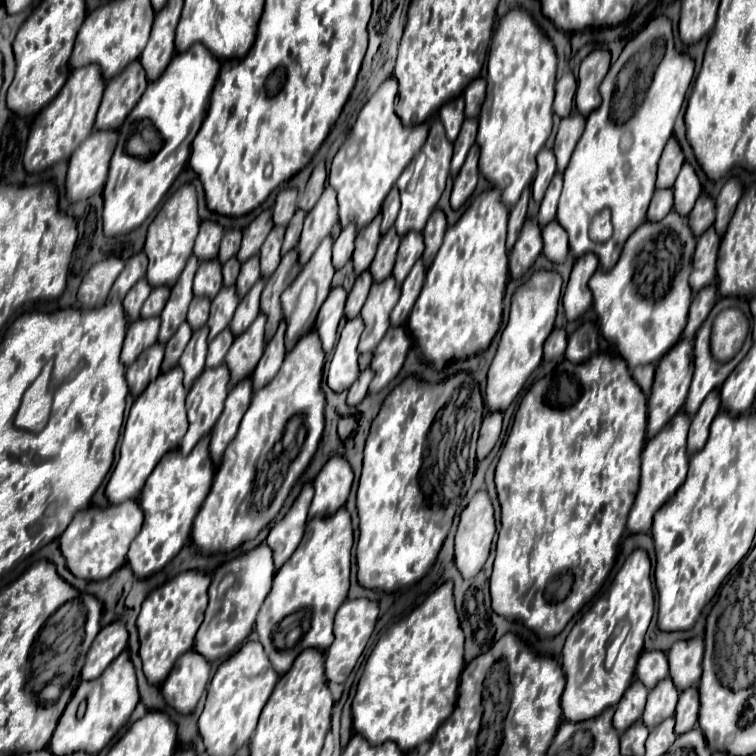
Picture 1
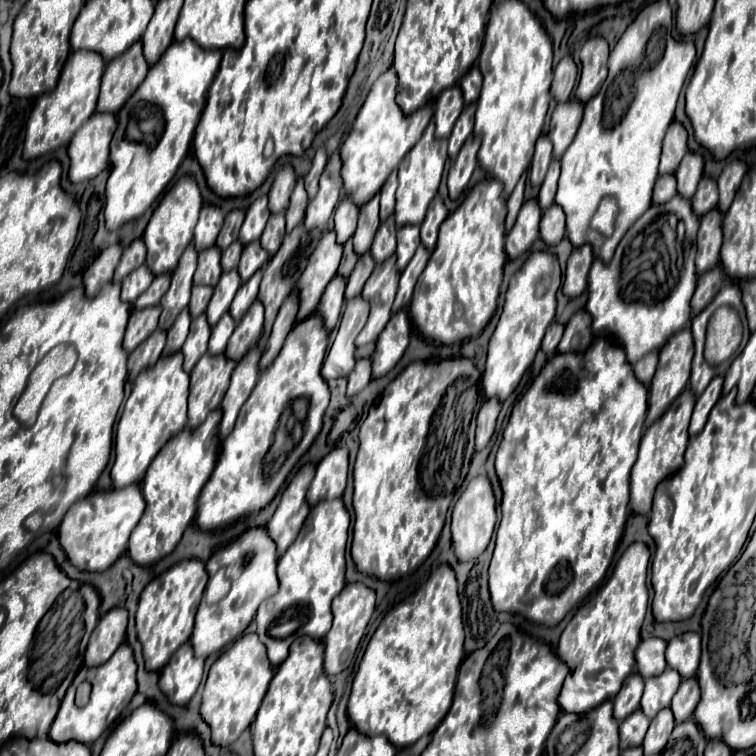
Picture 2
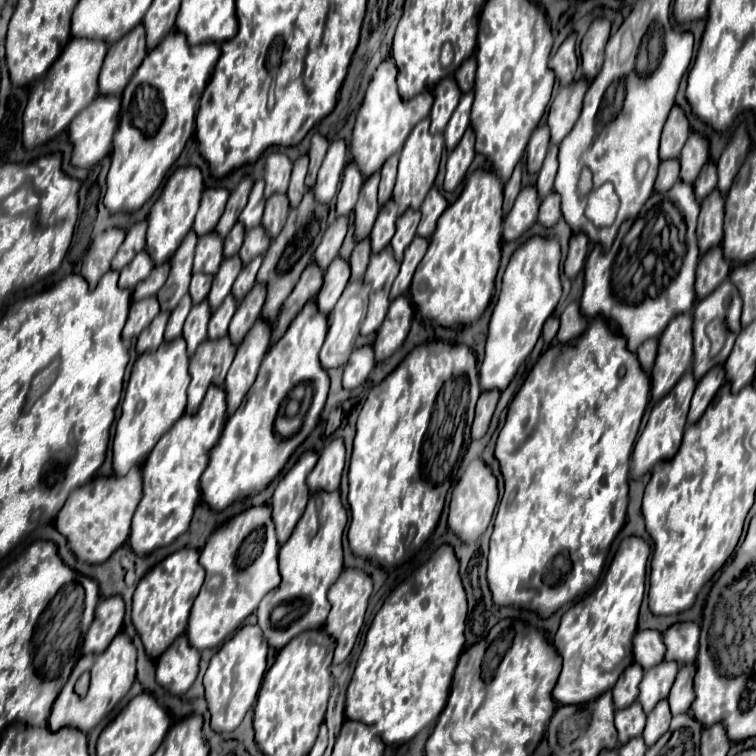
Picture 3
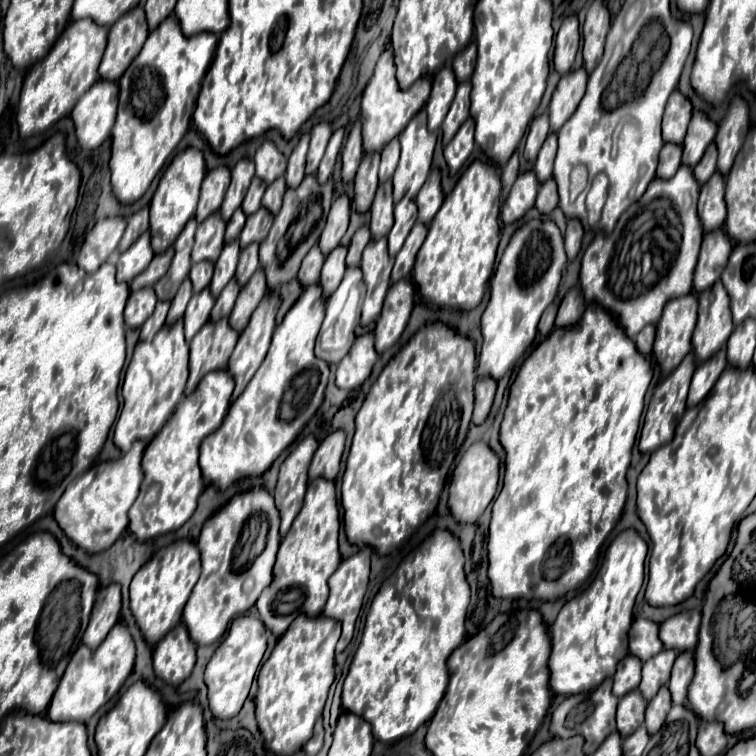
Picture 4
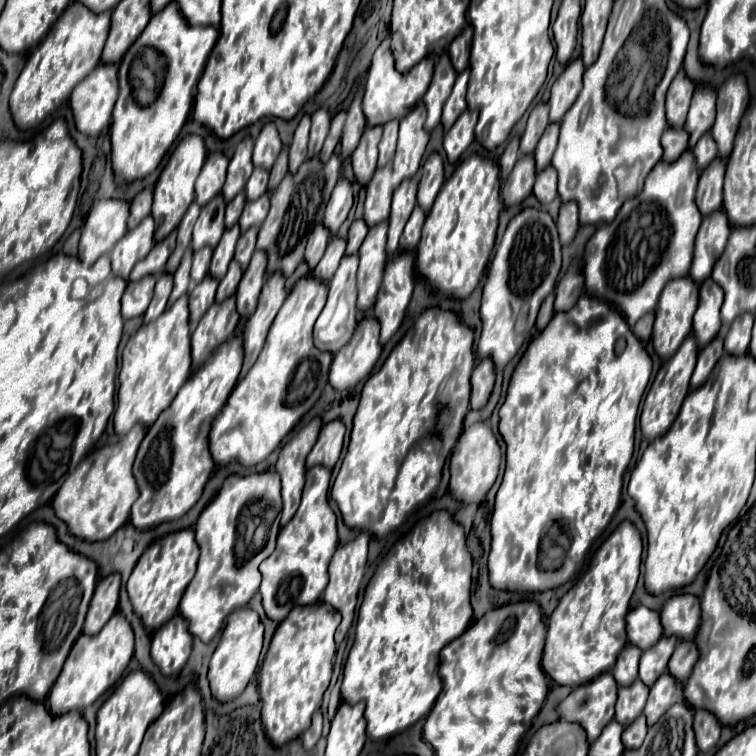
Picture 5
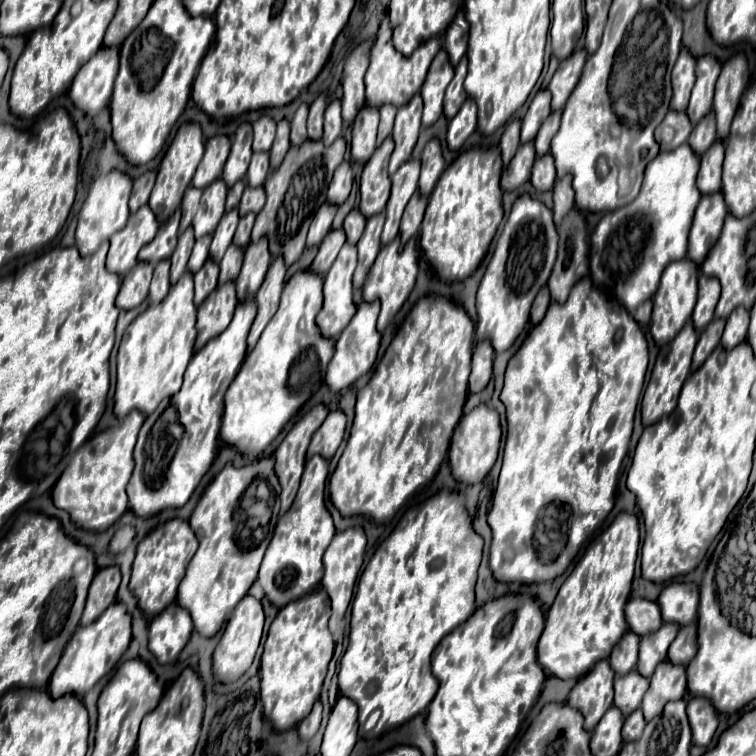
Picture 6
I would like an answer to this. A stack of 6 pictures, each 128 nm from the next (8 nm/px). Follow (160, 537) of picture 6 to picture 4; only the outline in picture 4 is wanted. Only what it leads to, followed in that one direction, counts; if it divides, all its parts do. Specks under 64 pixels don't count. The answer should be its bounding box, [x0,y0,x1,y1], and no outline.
[130,540,200,646]

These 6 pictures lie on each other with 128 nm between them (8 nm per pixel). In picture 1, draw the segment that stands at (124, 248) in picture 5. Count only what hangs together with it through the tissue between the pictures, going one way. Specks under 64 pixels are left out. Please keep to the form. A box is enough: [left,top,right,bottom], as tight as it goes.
[122,280,152,322]

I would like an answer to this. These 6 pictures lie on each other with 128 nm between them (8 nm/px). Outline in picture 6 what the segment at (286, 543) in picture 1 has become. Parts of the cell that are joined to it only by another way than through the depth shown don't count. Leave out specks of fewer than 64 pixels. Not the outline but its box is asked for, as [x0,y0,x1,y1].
[274,404,328,514]

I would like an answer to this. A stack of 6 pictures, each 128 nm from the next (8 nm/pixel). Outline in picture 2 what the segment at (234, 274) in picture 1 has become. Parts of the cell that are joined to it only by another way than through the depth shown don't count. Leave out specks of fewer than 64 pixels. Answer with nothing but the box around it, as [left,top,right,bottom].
[222,242,242,272]

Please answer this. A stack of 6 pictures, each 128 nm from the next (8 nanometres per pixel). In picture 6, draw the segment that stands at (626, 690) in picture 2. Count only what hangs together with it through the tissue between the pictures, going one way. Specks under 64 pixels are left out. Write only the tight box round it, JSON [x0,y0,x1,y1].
[608,632,640,676]

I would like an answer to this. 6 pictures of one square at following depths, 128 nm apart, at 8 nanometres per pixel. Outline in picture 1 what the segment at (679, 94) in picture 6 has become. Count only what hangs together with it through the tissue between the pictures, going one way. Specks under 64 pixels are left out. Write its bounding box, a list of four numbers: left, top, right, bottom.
[656,138,684,188]

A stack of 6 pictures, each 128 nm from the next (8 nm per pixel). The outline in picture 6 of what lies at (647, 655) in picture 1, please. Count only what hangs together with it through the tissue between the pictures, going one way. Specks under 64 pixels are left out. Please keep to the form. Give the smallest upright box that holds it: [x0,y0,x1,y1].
[626,598,662,636]

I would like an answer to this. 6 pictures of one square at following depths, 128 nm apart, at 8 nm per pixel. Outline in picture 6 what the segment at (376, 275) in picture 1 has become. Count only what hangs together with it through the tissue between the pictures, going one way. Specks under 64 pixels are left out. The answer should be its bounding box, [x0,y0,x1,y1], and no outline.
[360,138,394,218]

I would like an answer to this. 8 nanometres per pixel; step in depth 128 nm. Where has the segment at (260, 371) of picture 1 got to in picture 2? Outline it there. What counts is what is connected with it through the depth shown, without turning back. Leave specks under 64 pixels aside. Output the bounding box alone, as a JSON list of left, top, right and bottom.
[260,294,298,370]

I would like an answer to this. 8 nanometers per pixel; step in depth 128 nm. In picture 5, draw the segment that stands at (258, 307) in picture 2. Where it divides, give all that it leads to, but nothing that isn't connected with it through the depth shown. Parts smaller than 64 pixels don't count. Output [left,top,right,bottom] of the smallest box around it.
[236,250,266,320]

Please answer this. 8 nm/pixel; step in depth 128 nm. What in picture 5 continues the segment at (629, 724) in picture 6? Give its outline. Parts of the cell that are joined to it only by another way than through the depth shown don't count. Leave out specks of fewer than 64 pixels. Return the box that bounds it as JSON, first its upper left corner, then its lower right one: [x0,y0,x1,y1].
[622,716,646,750]

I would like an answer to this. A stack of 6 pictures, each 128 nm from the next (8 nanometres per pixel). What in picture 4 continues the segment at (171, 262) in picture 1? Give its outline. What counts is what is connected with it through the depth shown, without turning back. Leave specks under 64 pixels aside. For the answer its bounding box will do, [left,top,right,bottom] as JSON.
[150,148,206,254]

